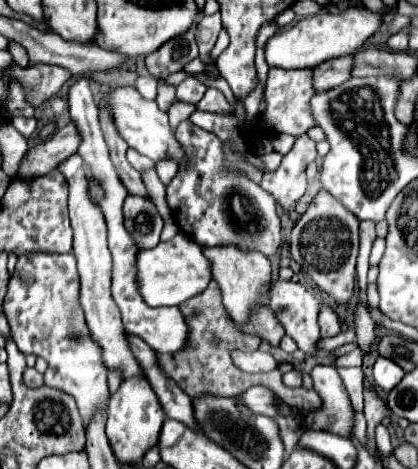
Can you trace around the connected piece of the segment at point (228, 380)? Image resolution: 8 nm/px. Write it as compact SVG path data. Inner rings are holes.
M214 280L208 284L208 288L202 294L180 304L180 310L184 312L186 322L190 326L190 340L188 342L192 342L192 346L188 346L182 352L176 352L176 354L158 354L158 358L160 358L160 366L164 368L164 372L172 380L176 380L178 386L188 396L200 396L206 392L212 392L214 396L238 396L240 392L248 390L250 386L260 384L260 386L274 390L282 400L286 400L286 404L290 404L290 406L296 404L308 412L316 410L322 404L320 396L314 390L304 390L302 386L300 388L284 386L280 370L274 370L268 374L246 374L240 368L236 368L230 352L232 350L254 352L262 344L262 338L252 336L252 334L244 334L240 328L236 328L232 324L232 320L226 316L226 310L222 306L222 294L220 294L220 288ZM216 318L222 318L222 326Z

